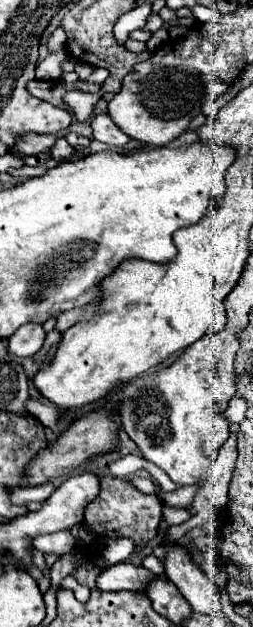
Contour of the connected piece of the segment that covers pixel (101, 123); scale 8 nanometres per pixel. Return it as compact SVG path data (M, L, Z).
M96 115L92 119L92 131L94 131L94 139L110 145L110 147L124 147L128 145L130 137L124 135L108 115Z

